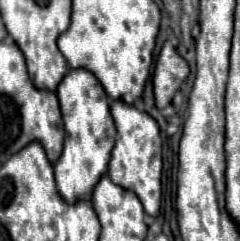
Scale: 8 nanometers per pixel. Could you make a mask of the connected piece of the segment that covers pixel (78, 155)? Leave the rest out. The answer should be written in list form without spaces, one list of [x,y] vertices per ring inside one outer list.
[[[71,68],[57,86],[57,98],[61,102],[65,122],[65,148],[59,160],[53,164],[57,190],[67,202],[89,200],[97,178],[107,172],[109,156],[117,136],[113,118],[109,114],[109,96],[93,72],[83,68]]]

